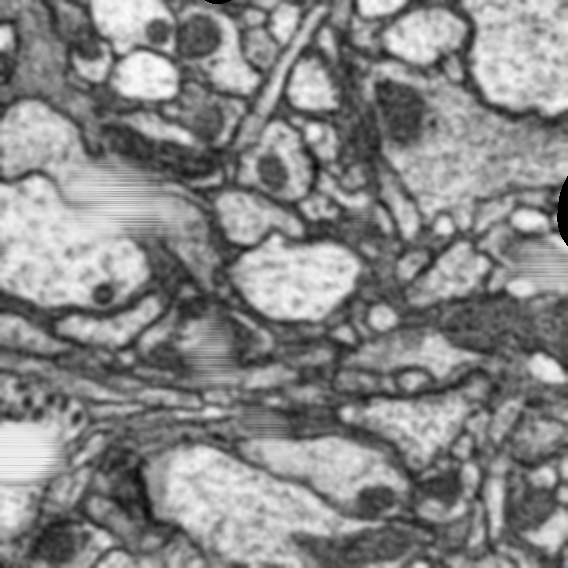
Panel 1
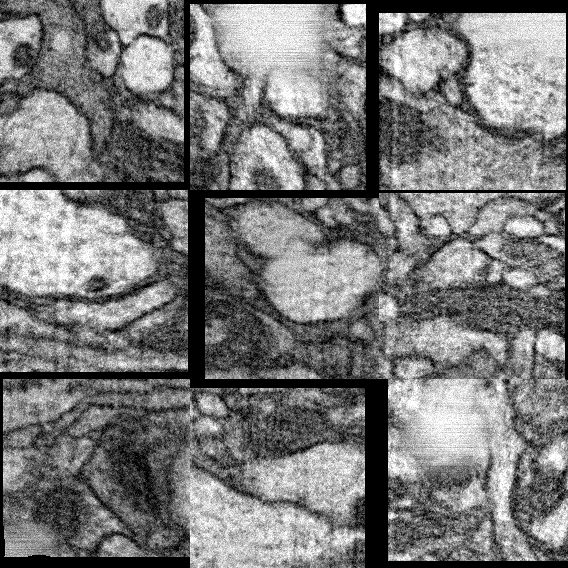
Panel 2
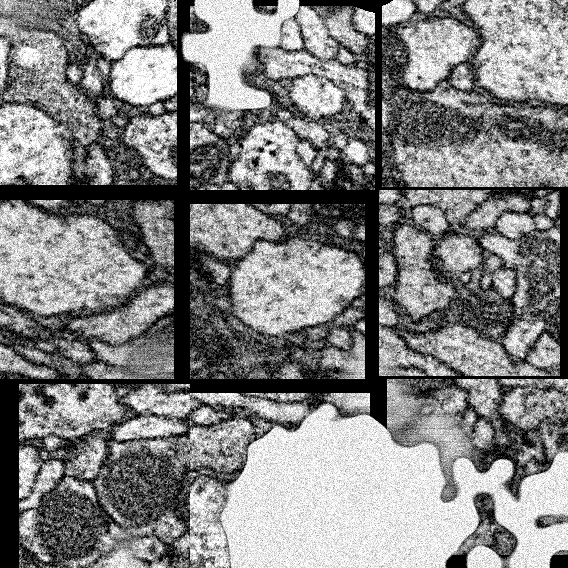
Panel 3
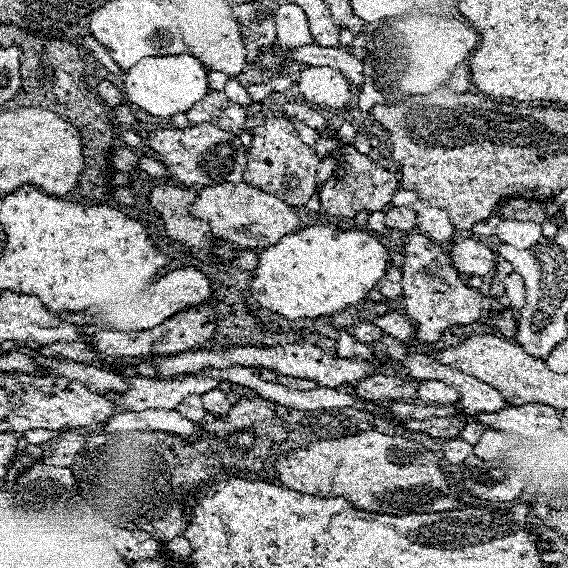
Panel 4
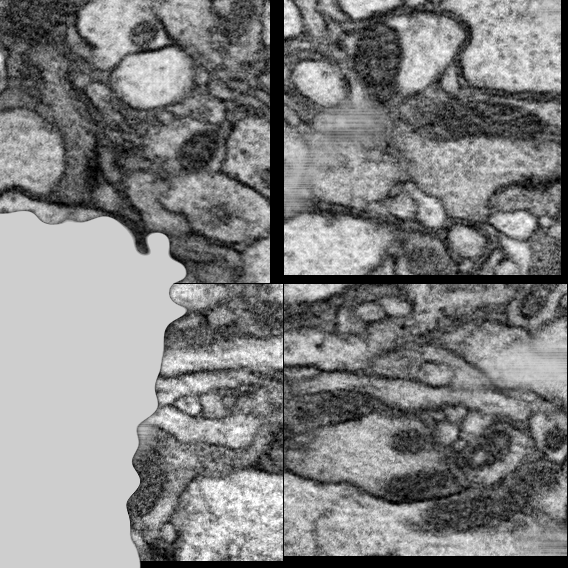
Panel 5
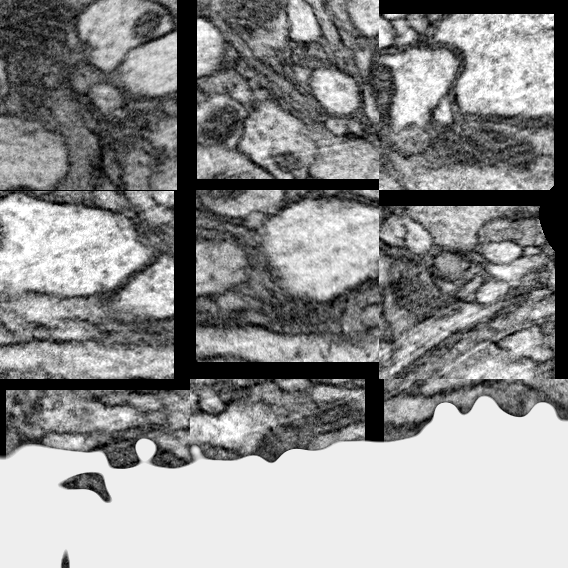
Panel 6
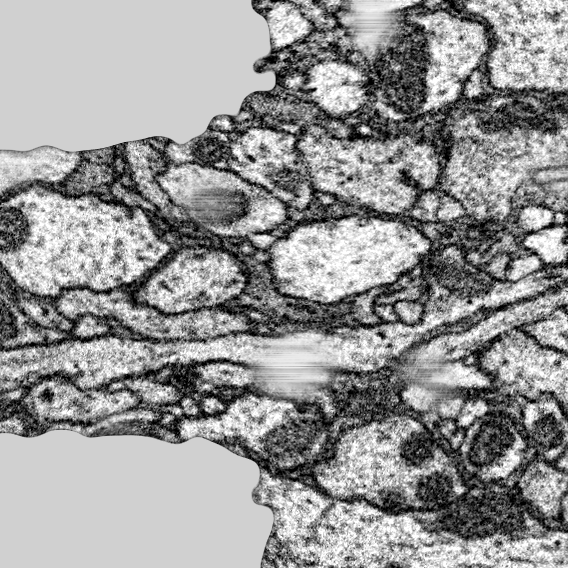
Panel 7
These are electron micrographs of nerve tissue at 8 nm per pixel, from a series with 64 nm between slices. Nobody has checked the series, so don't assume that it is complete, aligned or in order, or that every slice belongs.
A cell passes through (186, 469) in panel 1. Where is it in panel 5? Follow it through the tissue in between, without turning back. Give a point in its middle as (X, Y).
(253, 527)

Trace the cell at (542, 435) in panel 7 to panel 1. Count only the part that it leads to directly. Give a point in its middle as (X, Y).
(543, 478)

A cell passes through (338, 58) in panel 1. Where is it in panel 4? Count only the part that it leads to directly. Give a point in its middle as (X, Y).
(324, 33)

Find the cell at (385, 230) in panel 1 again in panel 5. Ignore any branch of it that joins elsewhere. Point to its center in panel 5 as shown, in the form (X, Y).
(403, 207)

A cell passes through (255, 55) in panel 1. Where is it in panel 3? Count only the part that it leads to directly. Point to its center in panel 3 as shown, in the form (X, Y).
(454, 148)

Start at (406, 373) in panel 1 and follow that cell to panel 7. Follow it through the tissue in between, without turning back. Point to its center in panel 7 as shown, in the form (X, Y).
(456, 375)

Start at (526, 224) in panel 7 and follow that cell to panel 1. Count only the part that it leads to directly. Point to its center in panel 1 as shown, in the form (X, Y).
(526, 220)

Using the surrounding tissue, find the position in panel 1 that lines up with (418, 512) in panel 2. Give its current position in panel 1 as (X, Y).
(409, 520)

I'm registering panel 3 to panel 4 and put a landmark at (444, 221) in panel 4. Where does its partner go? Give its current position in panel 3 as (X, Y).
(439, 216)

